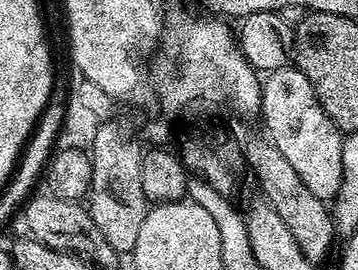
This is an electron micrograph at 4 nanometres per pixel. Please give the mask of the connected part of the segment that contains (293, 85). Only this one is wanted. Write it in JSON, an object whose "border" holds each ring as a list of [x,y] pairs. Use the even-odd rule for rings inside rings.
{"border":[[[290,64],[270,70],[261,84],[261,109],[259,118],[265,121],[264,133],[287,156],[291,168],[299,172],[299,180],[315,192],[315,196],[332,200],[337,195],[341,183],[341,139],[342,131],[330,120],[327,112],[311,88],[311,80],[303,76],[296,65]]]}

